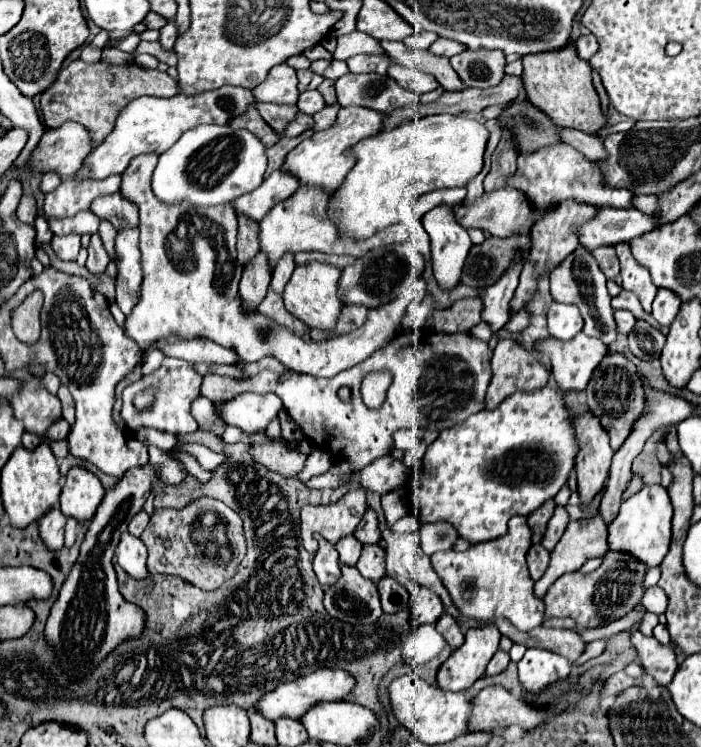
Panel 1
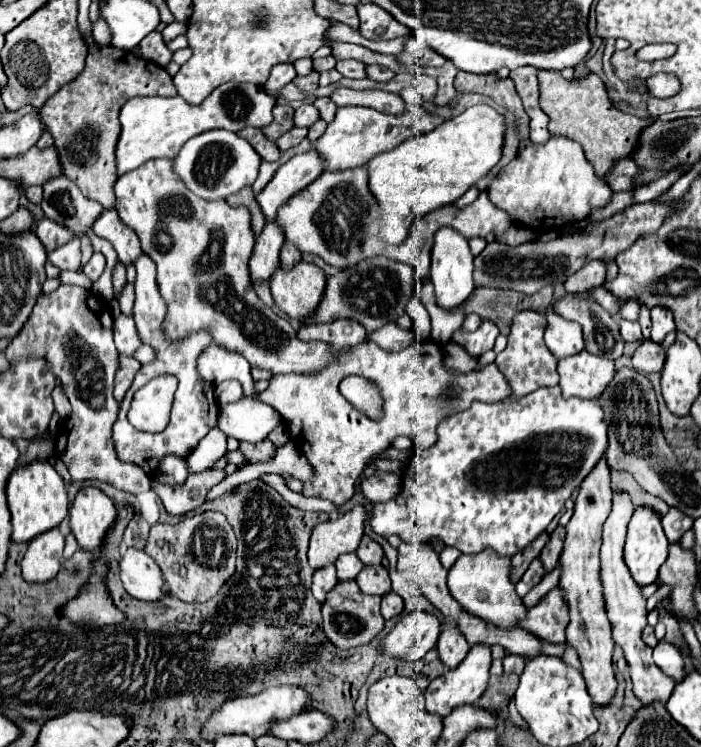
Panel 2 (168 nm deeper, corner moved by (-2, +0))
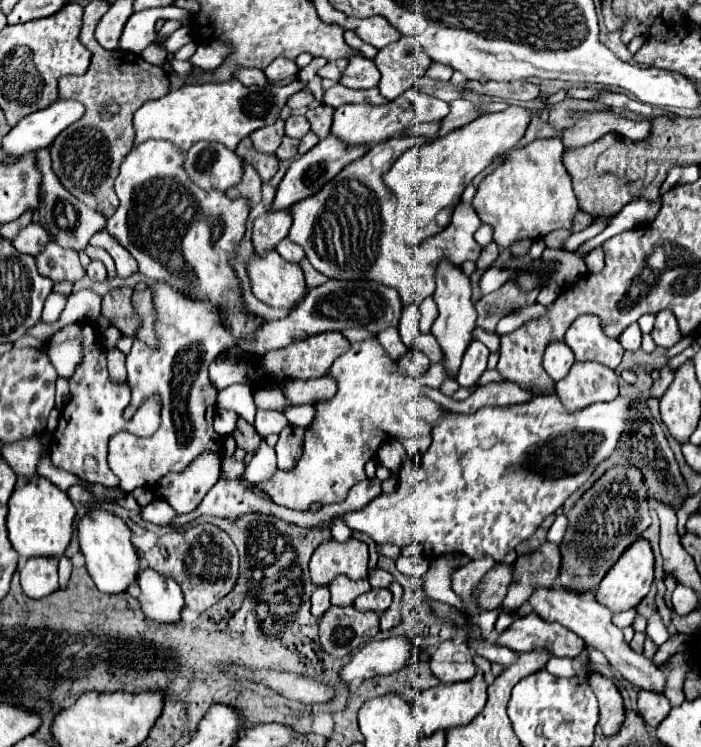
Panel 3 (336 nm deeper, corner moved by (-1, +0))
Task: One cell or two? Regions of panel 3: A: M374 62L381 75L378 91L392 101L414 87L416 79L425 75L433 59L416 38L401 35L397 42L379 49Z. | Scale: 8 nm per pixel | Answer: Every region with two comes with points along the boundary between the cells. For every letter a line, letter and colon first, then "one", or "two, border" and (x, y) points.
A: one

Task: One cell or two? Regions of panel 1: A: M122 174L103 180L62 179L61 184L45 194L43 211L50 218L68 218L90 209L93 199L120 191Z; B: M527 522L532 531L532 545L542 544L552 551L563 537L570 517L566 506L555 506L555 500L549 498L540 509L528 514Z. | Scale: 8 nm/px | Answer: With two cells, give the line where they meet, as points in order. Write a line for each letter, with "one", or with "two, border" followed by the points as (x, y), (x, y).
A: one
B: two, border (556, 506), (546, 523), (540, 543)

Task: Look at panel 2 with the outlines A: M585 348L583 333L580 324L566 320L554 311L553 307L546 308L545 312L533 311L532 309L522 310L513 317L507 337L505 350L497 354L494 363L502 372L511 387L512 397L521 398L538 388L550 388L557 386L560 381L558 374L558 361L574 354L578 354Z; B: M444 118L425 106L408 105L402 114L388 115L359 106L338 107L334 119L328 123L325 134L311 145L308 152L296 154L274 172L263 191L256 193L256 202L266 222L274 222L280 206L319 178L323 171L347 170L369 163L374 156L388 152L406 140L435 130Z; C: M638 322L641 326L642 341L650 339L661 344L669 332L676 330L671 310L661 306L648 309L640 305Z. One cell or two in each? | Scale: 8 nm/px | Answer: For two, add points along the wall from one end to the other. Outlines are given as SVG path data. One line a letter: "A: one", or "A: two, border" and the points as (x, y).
A: two, border (544, 312), (547, 320), (547, 325), (543, 332), (544, 344), (557, 361)
B: two, border (314, 145), (313, 147), (323, 160), (326, 170)
C: two, border (650, 309), (651, 324), (650, 338)

